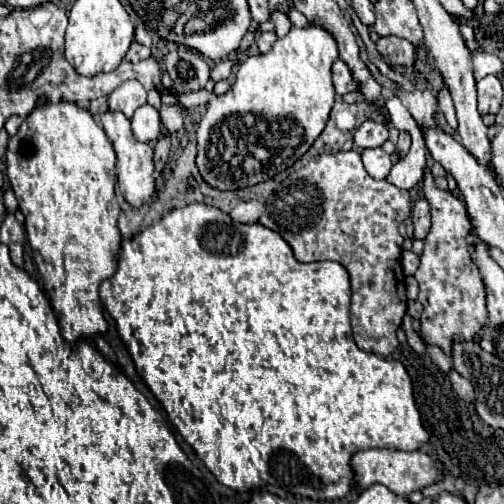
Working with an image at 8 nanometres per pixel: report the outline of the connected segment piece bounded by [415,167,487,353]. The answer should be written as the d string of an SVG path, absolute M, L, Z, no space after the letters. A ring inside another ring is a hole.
M425 167L423 177L423 195L431 207L431 231L425 237L425 249L421 255L421 265L415 273L419 281L419 301L423 303L421 315L421 335L427 343L439 345L443 351L451 353L451 341L473 339L477 331L487 321L485 307L485 287L477 265L471 261L465 237L471 229L471 221L467 217L465 205L449 191L441 191L435 187L435 177L431 169Z

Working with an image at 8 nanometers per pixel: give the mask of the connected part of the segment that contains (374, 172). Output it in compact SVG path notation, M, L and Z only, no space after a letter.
M375 147L375 149L365 149L363 153L363 165L367 169L367 173L375 179L385 179L393 167L393 161L391 161L391 155L385 153L381 147Z

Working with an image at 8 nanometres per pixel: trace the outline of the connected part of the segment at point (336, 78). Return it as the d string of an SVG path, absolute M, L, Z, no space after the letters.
M337 59L337 63L333 63L333 87L339 95L357 91L357 83L353 81L349 67L341 59Z

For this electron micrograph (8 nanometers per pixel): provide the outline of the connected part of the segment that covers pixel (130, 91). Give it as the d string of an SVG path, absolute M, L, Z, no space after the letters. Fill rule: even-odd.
M129 79L109 95L107 105L111 111L121 111L127 119L131 119L135 109L145 105L145 101L147 101L147 91L143 89L143 85L137 83L135 79Z

